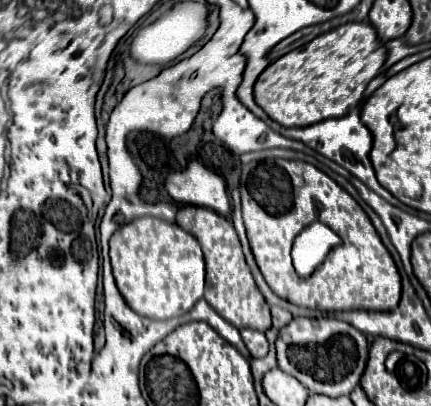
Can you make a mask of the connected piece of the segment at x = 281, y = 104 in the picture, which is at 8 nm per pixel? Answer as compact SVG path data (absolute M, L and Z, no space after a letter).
M370 22L342 24L270 64L254 84L256 102L274 122L288 128L340 118L360 104L368 82L380 74L386 62L386 46L380 44Z

